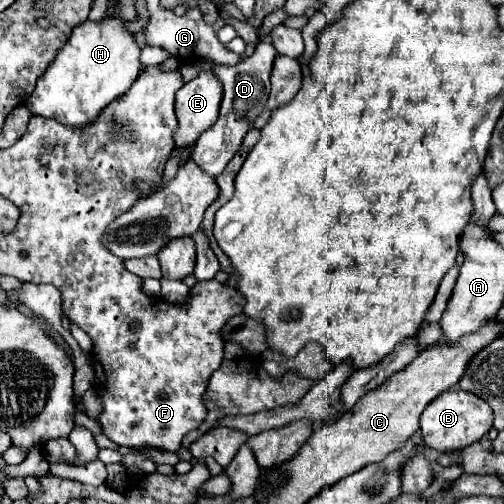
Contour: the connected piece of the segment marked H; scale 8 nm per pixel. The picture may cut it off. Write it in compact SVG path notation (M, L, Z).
M124 19L98 23L84 21L76 25L50 69L40 77L40 83L36 83L36 89L26 103L28 109L42 117L52 113L50 117L58 123L82 129L92 125L116 97L122 97L132 87L140 71L140 47L134 43L132 33L122 27L122 21Z

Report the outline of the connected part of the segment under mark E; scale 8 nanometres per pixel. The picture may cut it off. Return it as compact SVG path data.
M202 71L196 79L186 83L176 93L176 147L184 143L192 145L200 133L204 133L218 119L218 107L222 101L222 83L208 71Z

